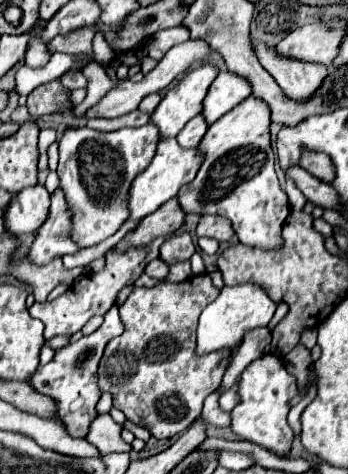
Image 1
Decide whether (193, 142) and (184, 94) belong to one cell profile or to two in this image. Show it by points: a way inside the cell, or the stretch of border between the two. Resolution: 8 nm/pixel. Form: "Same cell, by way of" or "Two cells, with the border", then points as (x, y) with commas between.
Two cells, with the border (176, 138), (188, 121), (201, 113)

